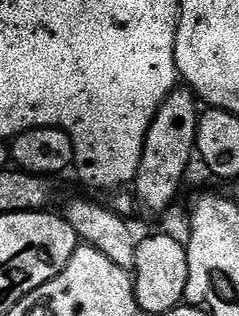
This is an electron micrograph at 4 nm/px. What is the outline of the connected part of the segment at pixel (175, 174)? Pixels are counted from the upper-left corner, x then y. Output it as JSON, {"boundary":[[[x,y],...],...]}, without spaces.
{"boundary":[[[187,88],[170,91],[168,98],[154,116],[148,129],[146,144],[142,148],[142,160],[134,183],[134,192],[141,207],[152,214],[160,214],[172,206],[172,201],[180,194],[184,186],[184,177],[188,174],[188,165],[196,154],[196,137],[202,113],[202,103],[196,93]]]}

